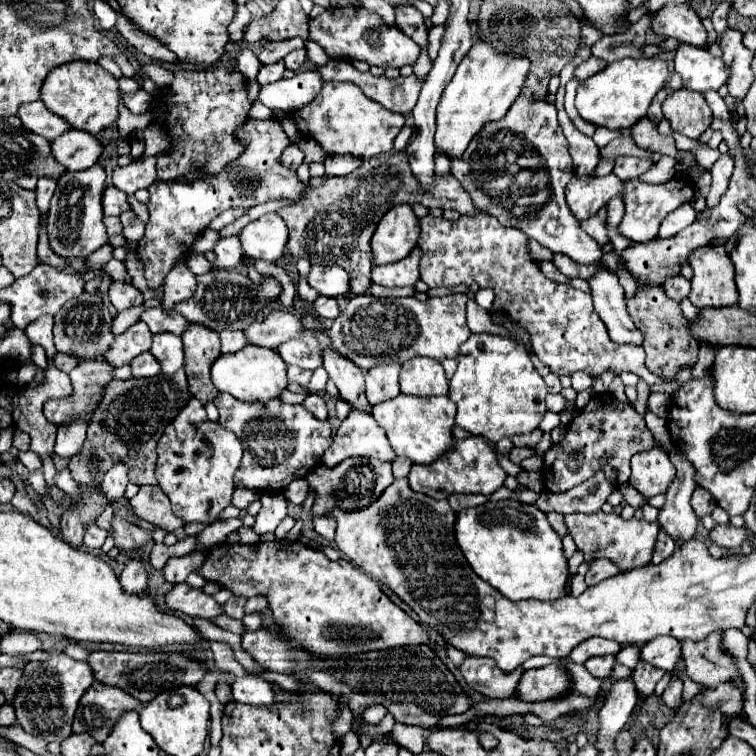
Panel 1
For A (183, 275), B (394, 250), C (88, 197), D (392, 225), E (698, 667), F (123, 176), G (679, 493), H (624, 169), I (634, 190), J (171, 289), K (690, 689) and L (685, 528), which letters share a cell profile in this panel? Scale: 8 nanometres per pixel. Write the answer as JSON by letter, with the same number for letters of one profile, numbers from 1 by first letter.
{"A":1,"B":2,"C":3,"D":2,"E":4,"F":5,"G":6,"H":7,"I":8,"J":1,"K":9,"L":6}

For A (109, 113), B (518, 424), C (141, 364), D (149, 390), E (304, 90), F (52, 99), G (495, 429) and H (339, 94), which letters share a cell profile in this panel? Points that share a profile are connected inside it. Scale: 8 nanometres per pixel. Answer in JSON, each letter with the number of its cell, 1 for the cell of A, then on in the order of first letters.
{"A":1,"B":2,"C":3,"D":4,"E":5,"F":1,"G":2,"H":6}

